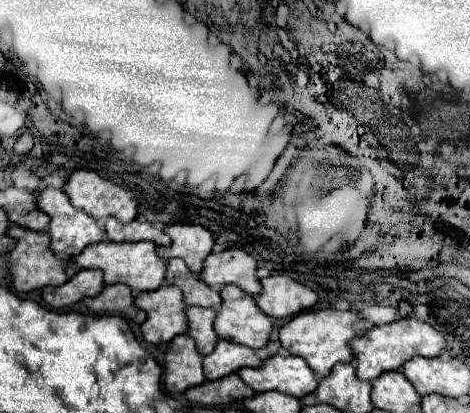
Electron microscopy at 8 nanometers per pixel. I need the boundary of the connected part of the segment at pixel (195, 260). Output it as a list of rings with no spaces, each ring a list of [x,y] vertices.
[[[171,225],[165,233],[173,239],[169,247],[161,247],[159,253],[163,259],[181,257],[187,261],[189,269],[199,275],[203,271],[203,263],[207,255],[215,247],[213,233],[203,225]]]

